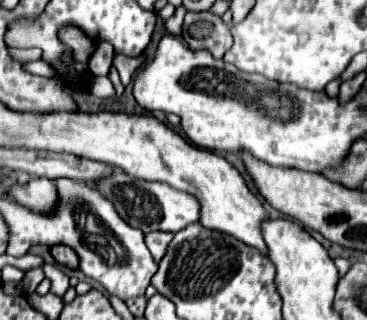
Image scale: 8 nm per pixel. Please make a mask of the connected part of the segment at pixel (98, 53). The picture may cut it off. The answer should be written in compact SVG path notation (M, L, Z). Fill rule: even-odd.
M100 43L90 59L90 73L92 75L108 75L108 69L112 65L112 59L114 59L114 49L112 45L108 43Z

